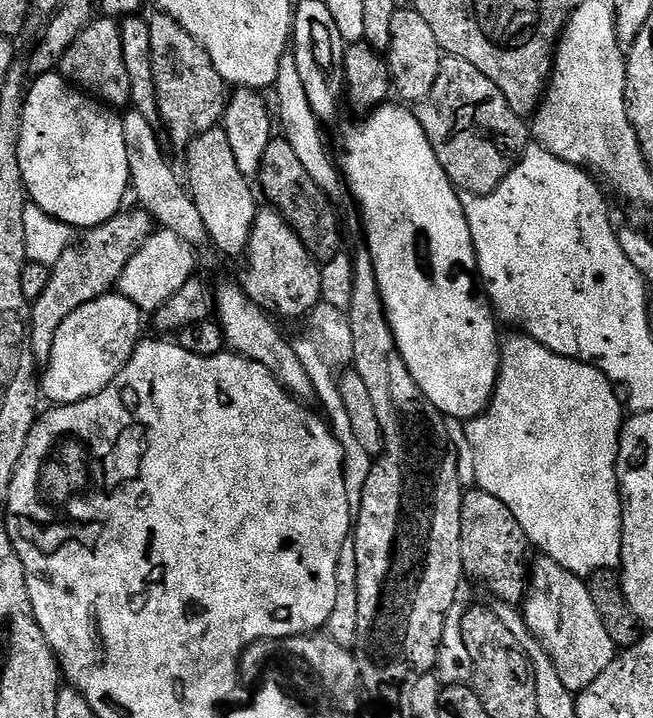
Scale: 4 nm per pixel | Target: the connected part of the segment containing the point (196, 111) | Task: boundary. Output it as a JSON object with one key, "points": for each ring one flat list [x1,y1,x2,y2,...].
{"points":[[171,15,161,17,152,24,152,70,156,74,160,116,168,123,173,142,188,146,203,137,200,136,203,132,210,131,215,124,217,127,223,121,230,103,230,92,207,49]]}

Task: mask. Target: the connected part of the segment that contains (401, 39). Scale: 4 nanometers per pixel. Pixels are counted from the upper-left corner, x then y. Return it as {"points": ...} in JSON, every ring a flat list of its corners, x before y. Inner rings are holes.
{"points":[[412,6,401,7,394,13,390,34,392,37,386,53,386,63,395,95,400,95,399,99,409,105,419,105,433,95,434,82,438,82,438,74,445,67,446,53,440,48,429,23]]}

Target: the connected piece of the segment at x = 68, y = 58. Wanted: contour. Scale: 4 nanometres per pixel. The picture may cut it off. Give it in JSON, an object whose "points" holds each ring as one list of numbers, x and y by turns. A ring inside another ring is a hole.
{"points":[[96,18,81,32,77,41,70,46,70,50,66,51,58,67,59,75,75,85,77,89,95,94,101,101,112,106,124,104,132,96,132,80,128,77,128,60,124,57,124,36,116,24,119,23,112,18]]}

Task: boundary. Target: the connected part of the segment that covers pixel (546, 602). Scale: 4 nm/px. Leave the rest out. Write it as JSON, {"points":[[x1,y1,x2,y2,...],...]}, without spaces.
{"points":[[544,554,541,557,537,564,535,561,531,565,530,595,523,601,522,613,528,627,553,658,568,687,573,690,583,690,609,668,618,655,618,649,608,629,608,622,600,613,600,607,589,581,564,568,553,556]]}

